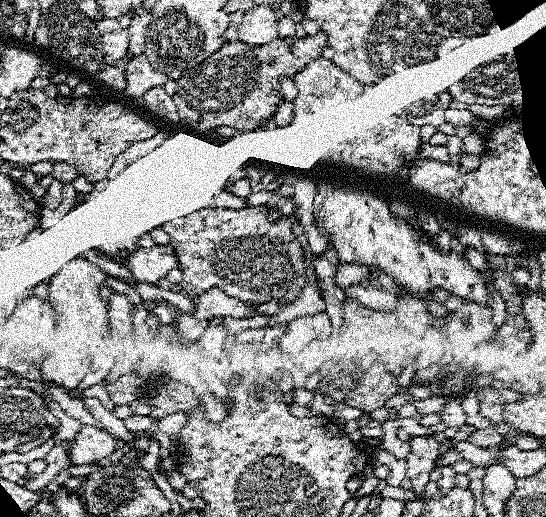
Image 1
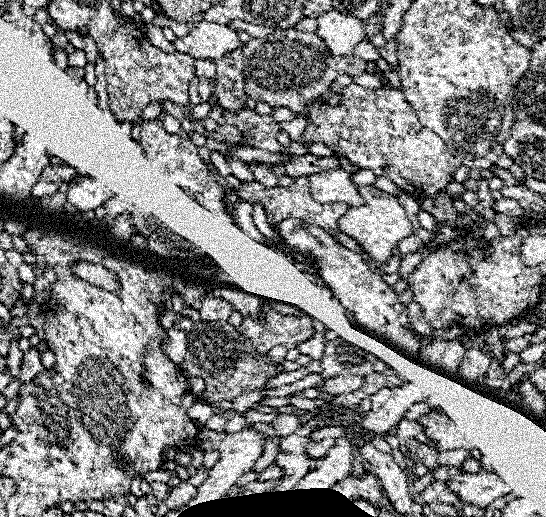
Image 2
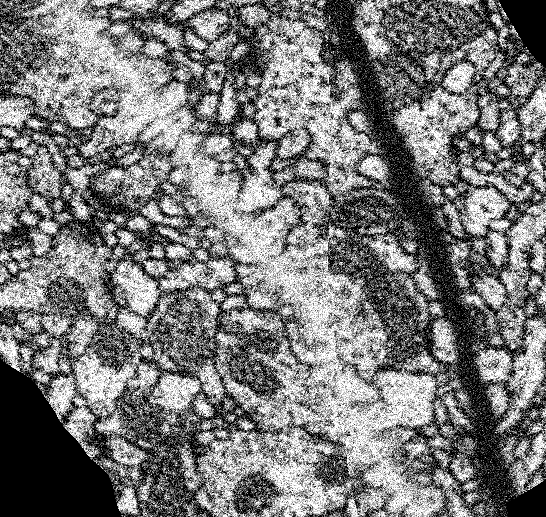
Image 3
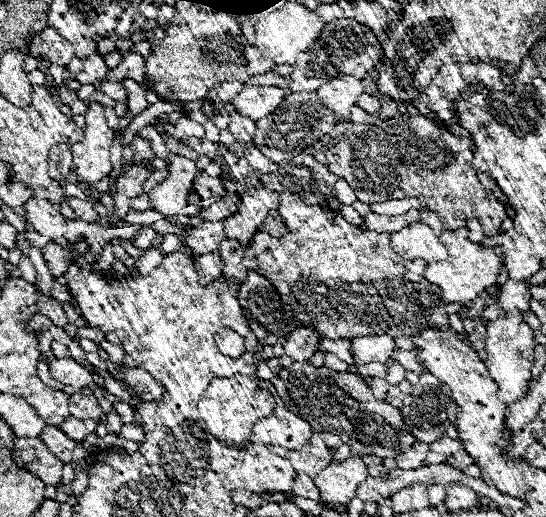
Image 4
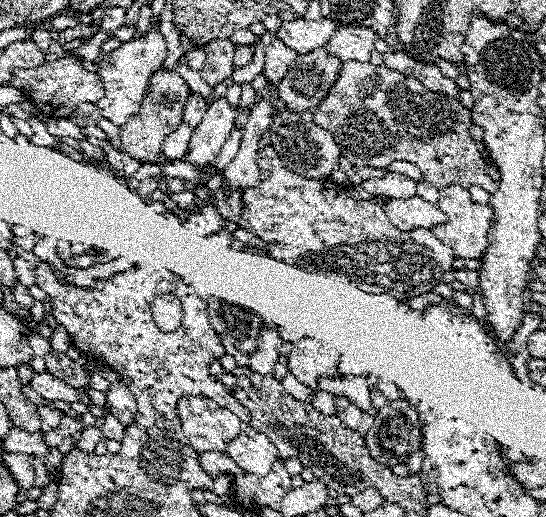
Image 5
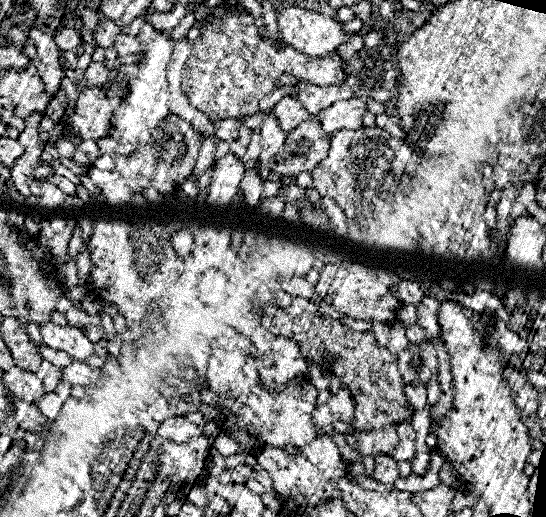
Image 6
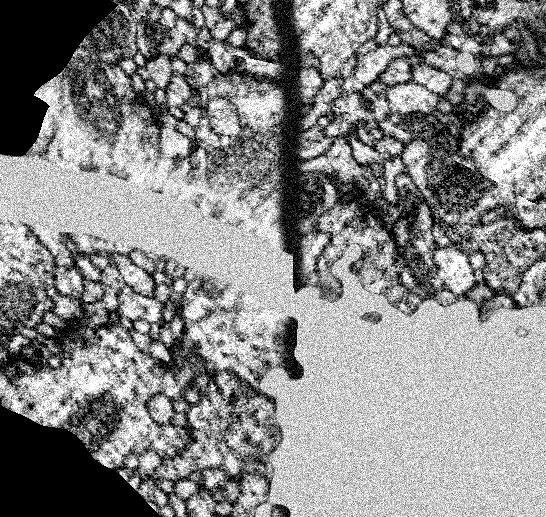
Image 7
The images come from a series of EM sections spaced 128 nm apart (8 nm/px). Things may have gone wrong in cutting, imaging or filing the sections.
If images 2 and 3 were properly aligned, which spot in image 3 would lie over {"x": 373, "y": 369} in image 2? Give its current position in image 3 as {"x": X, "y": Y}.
{"x": 490, "y": 337}

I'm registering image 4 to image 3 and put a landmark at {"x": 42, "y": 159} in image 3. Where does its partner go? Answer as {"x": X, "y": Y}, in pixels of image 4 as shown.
{"x": 81, "y": 80}

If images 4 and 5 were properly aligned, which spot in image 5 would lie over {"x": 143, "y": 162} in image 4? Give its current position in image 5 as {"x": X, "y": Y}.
{"x": 168, "y": 111}

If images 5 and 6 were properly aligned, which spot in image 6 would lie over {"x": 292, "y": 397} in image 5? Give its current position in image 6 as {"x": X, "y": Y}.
{"x": 321, "y": 313}

